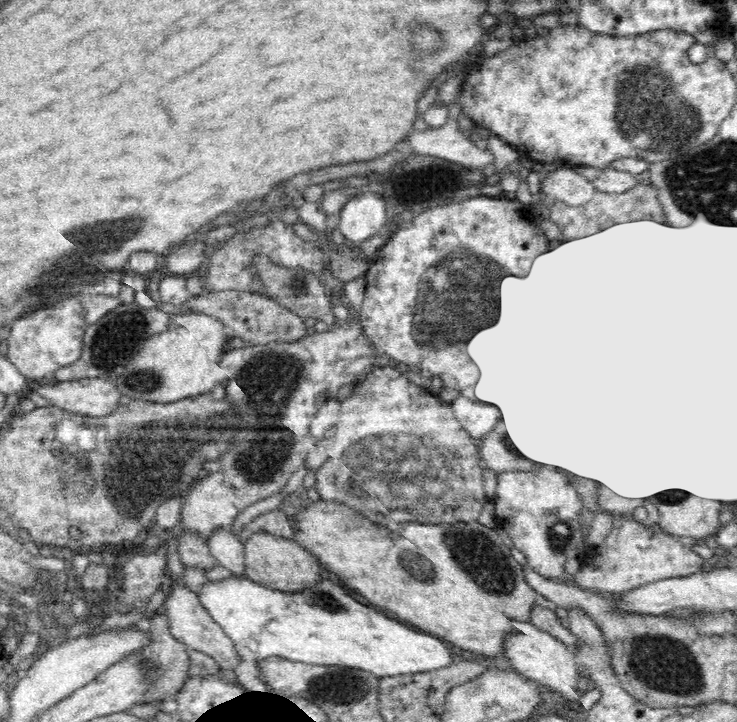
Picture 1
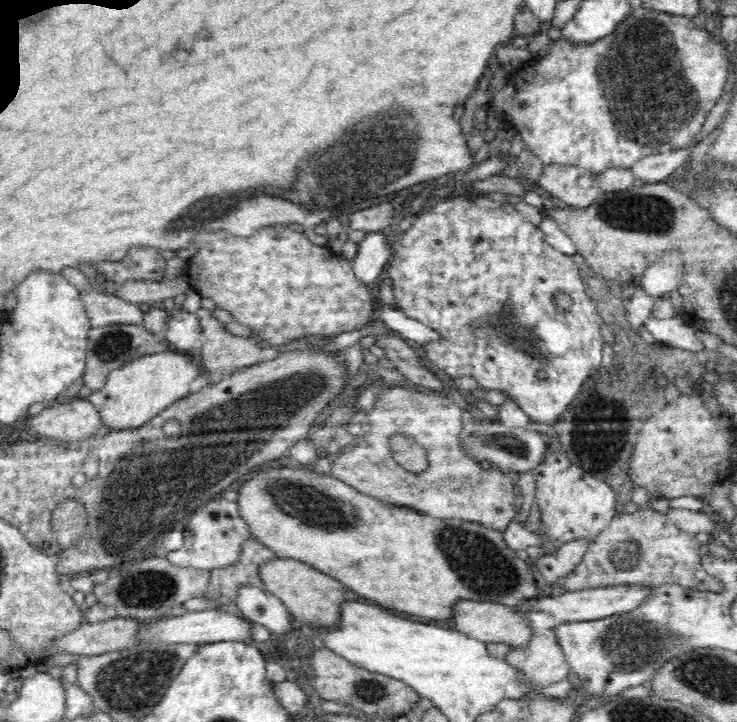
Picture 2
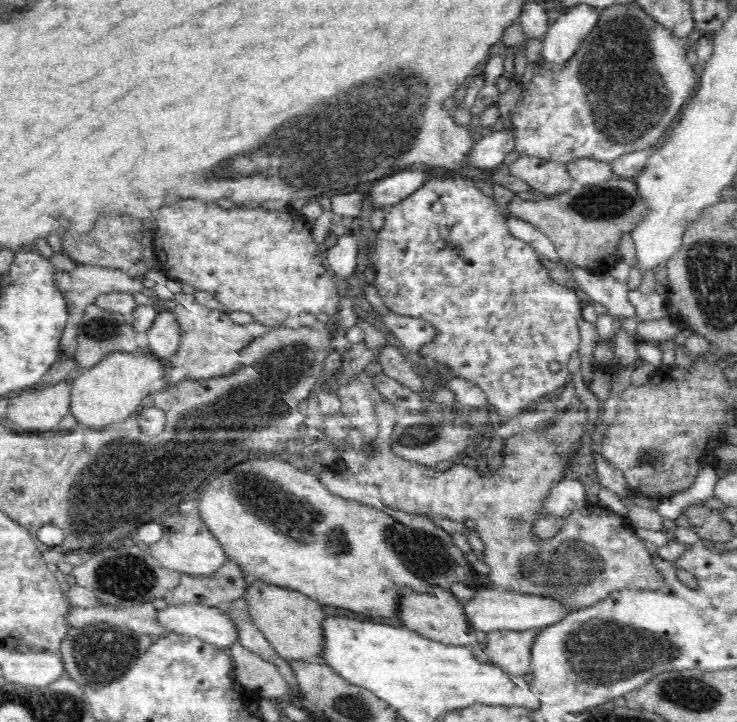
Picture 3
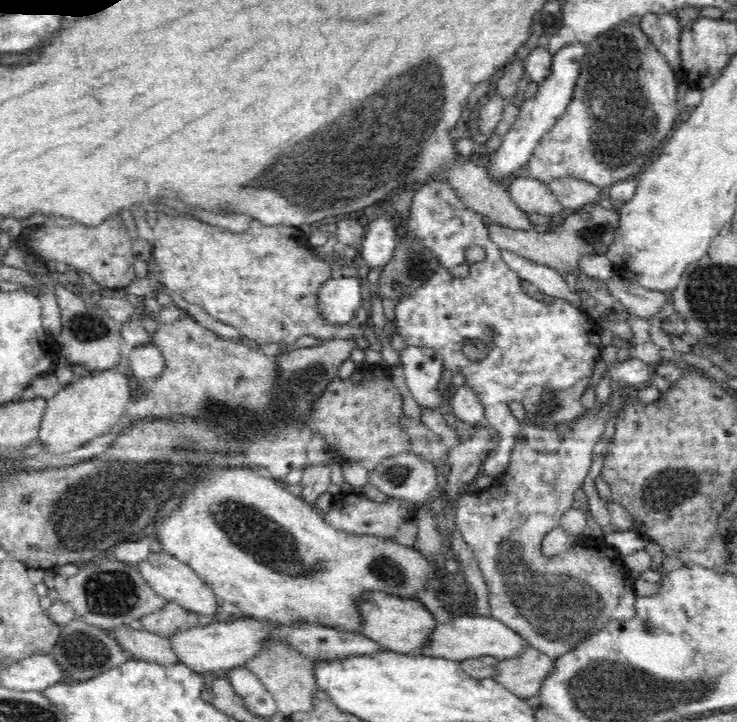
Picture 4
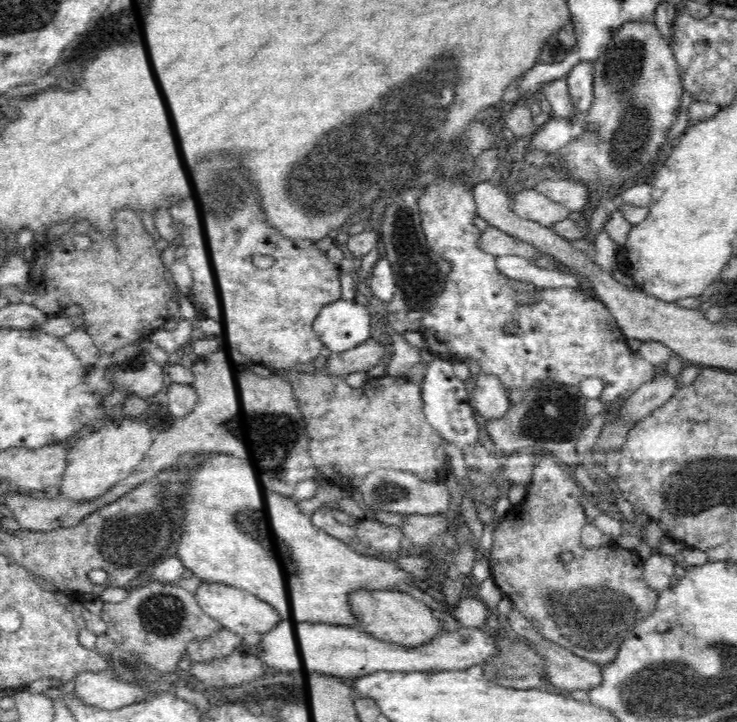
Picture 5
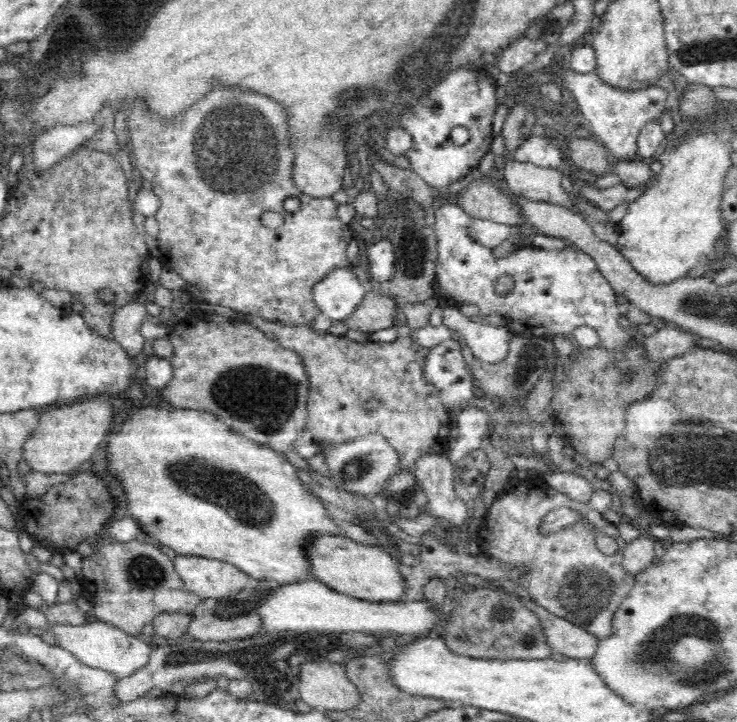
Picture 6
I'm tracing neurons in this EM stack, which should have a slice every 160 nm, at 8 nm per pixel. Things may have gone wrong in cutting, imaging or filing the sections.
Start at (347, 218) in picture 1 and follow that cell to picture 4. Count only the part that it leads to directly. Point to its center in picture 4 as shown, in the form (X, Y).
(338, 298)

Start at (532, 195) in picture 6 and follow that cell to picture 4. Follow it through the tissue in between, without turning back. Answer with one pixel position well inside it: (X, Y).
(533, 197)

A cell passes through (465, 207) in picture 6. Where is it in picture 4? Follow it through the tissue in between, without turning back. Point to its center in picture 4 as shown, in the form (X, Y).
(581, 234)

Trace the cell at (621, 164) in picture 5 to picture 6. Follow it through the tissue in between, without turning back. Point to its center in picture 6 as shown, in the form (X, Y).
(630, 47)

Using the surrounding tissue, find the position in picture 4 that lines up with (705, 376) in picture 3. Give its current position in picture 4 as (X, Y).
(705, 406)

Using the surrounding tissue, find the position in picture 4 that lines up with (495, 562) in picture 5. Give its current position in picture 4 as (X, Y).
(472, 549)

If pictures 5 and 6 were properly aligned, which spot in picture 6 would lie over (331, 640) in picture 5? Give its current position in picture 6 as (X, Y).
(319, 600)

